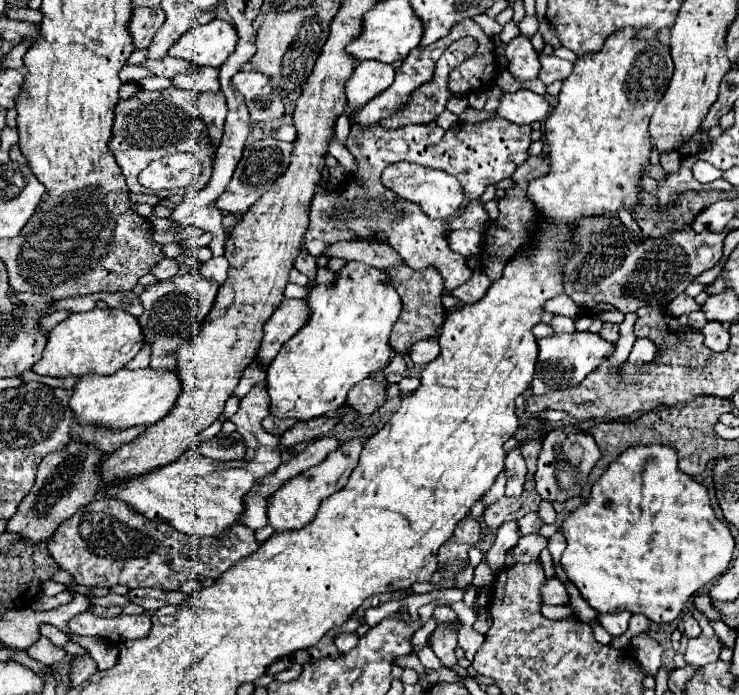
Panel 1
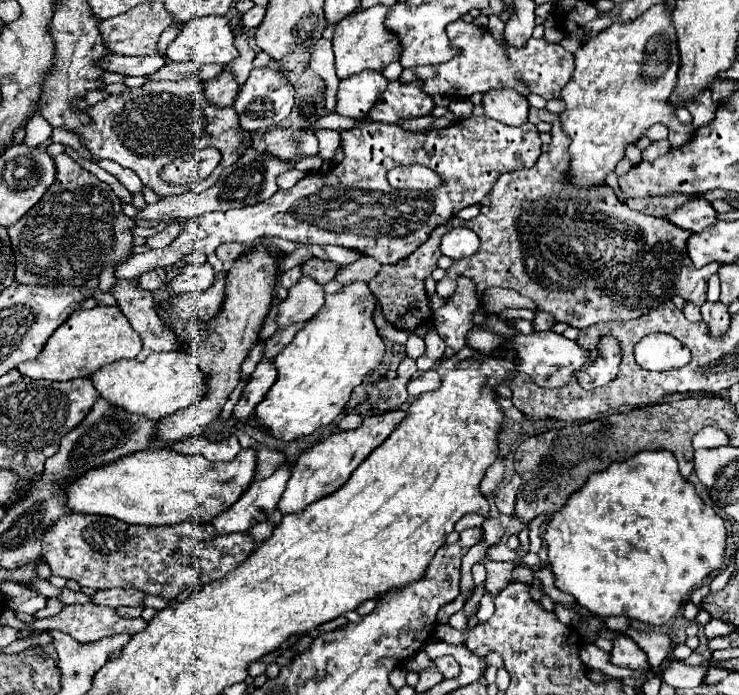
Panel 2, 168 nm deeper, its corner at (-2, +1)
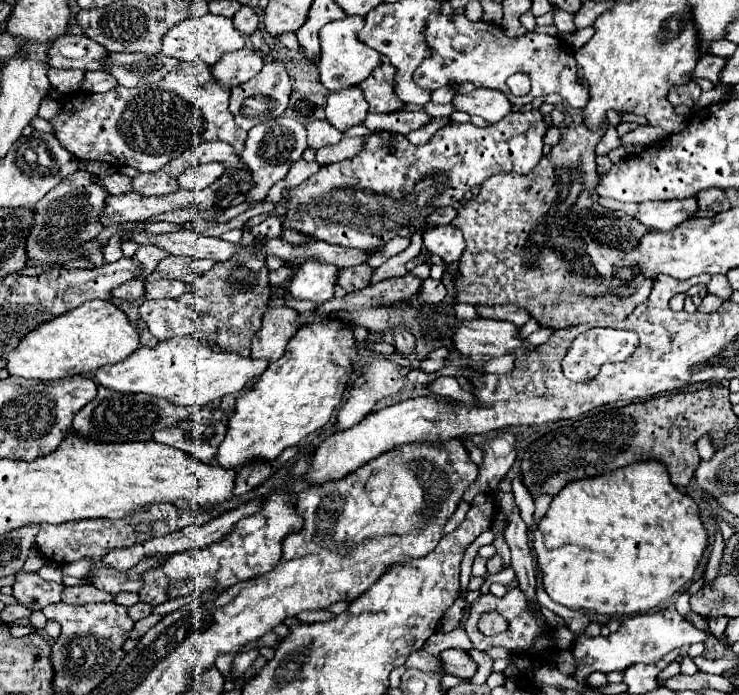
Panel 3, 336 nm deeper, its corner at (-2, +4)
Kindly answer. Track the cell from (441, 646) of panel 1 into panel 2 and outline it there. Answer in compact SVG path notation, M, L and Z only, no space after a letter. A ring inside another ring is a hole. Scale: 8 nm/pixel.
M445 655L445 657L437 657L435 661L435 667L439 669L439 673L443 675L443 677L457 677L459 675L459 671L461 671L461 667L459 667L459 663L451 657L451 655Z

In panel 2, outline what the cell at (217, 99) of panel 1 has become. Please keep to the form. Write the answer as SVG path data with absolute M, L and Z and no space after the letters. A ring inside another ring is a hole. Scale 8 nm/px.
M225 69L219 79L209 79L207 83L203 83L203 87L205 87L207 101L215 107L231 107L239 93L235 79L231 79L231 75L225 73Z

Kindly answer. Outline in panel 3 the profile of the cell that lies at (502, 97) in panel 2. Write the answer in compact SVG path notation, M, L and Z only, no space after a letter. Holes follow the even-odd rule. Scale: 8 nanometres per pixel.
M477 88L471 94L455 94L451 104L453 110L467 112L469 116L477 114L491 124L499 122L505 114L511 112L511 102L505 96L501 96L501 92L483 88Z

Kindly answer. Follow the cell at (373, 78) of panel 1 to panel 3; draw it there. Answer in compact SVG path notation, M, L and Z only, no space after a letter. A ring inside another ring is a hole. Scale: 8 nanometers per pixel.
M357 86L329 94L325 116L331 126L335 126L339 132L345 132L351 126L363 124L367 118L367 100L363 100L363 94Z

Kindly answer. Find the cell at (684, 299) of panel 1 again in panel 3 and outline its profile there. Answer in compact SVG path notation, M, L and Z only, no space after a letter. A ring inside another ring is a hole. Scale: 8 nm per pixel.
M707 294L707 296L703 296L703 300L701 300L701 304L697 306L697 310L699 310L699 312L715 312L715 310L719 308L719 304L723 304L721 298L717 298L717 296L713 296L713 294Z

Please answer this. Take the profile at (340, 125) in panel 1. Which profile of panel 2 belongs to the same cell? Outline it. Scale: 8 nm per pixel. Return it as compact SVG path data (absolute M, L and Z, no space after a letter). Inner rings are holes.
M329 25L323 33L323 39L319 39L319 45L311 57L311 67L315 73L319 73L319 77L325 79L326 88L325 106L334 113L337 99L337 90L339 85L339 77L335 73L335 61L333 61L333 49L331 49L331 41L333 41L333 33L335 33L335 25Z

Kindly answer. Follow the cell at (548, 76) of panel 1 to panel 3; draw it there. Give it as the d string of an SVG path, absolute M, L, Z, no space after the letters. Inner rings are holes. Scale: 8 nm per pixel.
M431 14L425 24L425 42L431 50L431 56L425 58L425 62L415 72L415 82L421 88L437 90L445 84L473 82L477 88L493 88L503 92L515 106L529 104L533 98L553 92L561 94L561 98L571 108L585 108L589 102L589 92L577 76L573 50L563 38L535 32L509 38L501 26L491 22L471 22L463 14ZM515 72L525 72L531 76L533 90L525 98L513 98L507 86L507 78Z

